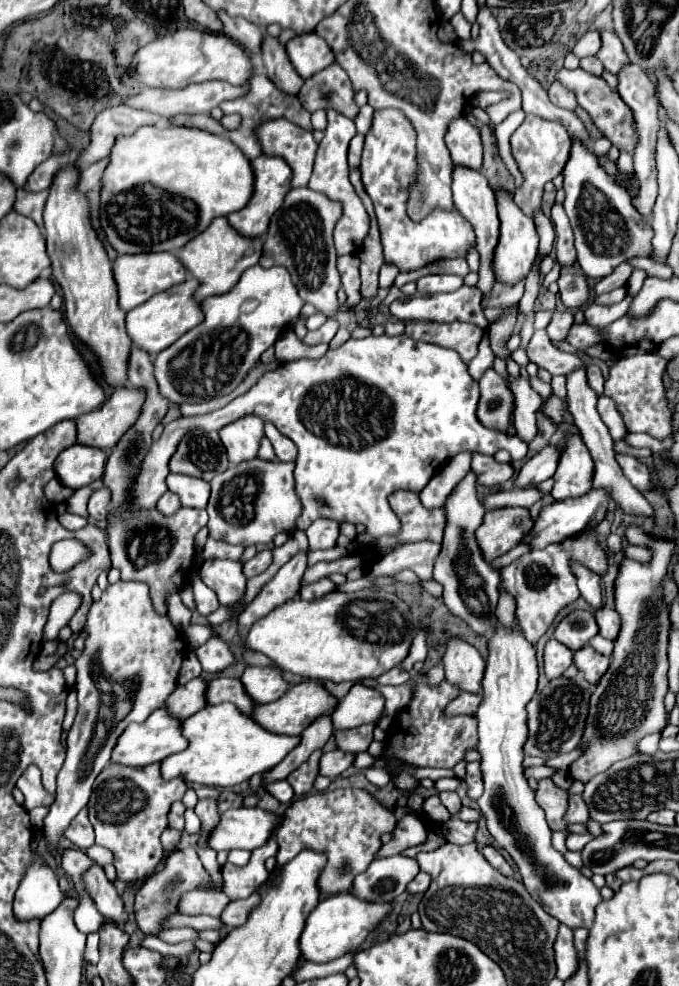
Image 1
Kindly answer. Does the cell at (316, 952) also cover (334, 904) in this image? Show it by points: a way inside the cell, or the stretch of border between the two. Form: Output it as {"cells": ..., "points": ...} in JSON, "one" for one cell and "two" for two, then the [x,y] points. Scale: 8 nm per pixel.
{"cells":"one","points":[[307,939]]}

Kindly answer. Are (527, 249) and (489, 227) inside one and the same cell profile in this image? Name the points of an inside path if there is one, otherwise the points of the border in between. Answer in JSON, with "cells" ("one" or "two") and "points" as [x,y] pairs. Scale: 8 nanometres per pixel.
{"cells":"two","points":[[493,188],[497,204],[498,218],[500,221],[499,244],[495,249],[495,258],[493,259],[493,269],[495,270],[496,282]]}

